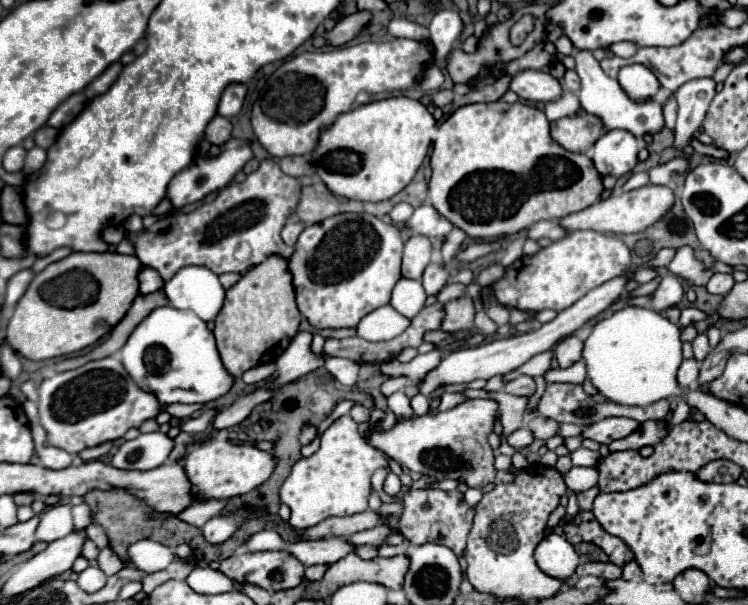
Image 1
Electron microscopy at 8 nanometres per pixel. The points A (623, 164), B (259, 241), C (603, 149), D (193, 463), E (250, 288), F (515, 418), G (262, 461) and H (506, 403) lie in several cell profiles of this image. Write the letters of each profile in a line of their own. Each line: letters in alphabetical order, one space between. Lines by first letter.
A C
B
D G
E
F H

